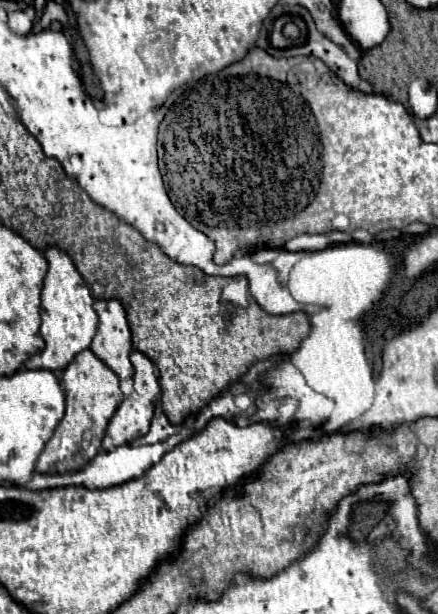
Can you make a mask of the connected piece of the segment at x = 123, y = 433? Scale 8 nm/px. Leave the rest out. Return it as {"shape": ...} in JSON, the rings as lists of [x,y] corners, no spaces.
{"shape":[[[131,351],[131,363],[133,363],[133,369],[135,369],[135,375],[133,375],[135,387],[133,387],[133,393],[123,399],[123,403],[121,403],[119,409],[115,411],[113,419],[109,421],[109,427],[107,427],[105,437],[103,437],[103,449],[105,449],[105,451],[113,451],[113,449],[119,447],[119,445],[127,445],[127,443],[131,443],[133,439],[143,437],[143,435],[149,431],[151,417],[153,417],[153,413],[155,413],[155,403],[157,403],[159,397],[161,397],[159,373],[157,373],[157,367],[151,363],[151,359],[149,359],[147,355],[143,355],[141,351]]]}

